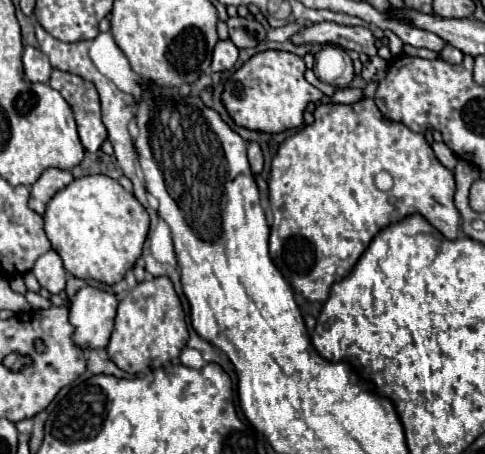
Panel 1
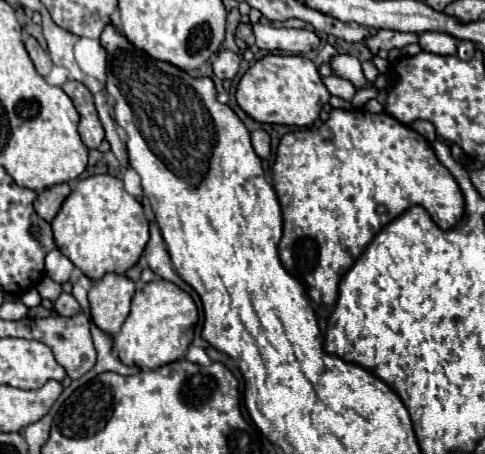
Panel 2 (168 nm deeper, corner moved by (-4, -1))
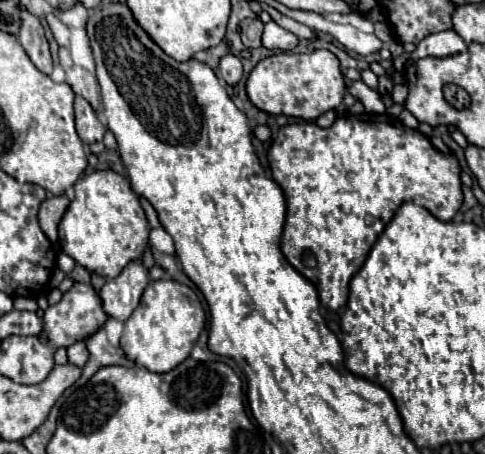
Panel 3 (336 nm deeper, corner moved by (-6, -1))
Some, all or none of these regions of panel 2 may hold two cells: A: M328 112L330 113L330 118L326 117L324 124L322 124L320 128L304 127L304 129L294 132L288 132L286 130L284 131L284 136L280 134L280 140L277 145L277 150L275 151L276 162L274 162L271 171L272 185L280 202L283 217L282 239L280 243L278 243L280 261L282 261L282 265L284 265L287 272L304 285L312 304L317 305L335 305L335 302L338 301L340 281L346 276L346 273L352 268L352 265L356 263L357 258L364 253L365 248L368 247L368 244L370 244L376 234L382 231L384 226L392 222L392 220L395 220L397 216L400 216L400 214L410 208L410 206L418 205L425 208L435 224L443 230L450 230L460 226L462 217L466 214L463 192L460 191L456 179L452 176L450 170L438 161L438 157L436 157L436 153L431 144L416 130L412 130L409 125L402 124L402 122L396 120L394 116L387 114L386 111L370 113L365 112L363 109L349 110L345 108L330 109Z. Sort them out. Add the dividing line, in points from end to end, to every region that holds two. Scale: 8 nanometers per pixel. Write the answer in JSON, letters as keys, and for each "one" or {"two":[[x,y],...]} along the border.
{"A":"one"}

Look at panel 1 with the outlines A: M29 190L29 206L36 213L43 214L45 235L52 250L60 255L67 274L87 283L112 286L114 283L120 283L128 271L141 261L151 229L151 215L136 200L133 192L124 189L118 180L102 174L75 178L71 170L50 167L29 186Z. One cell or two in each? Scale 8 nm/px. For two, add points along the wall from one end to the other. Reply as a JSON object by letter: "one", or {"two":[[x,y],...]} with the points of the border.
{"A":{"two":[[75,178],[60,188],[47,201],[43,213]]}}

